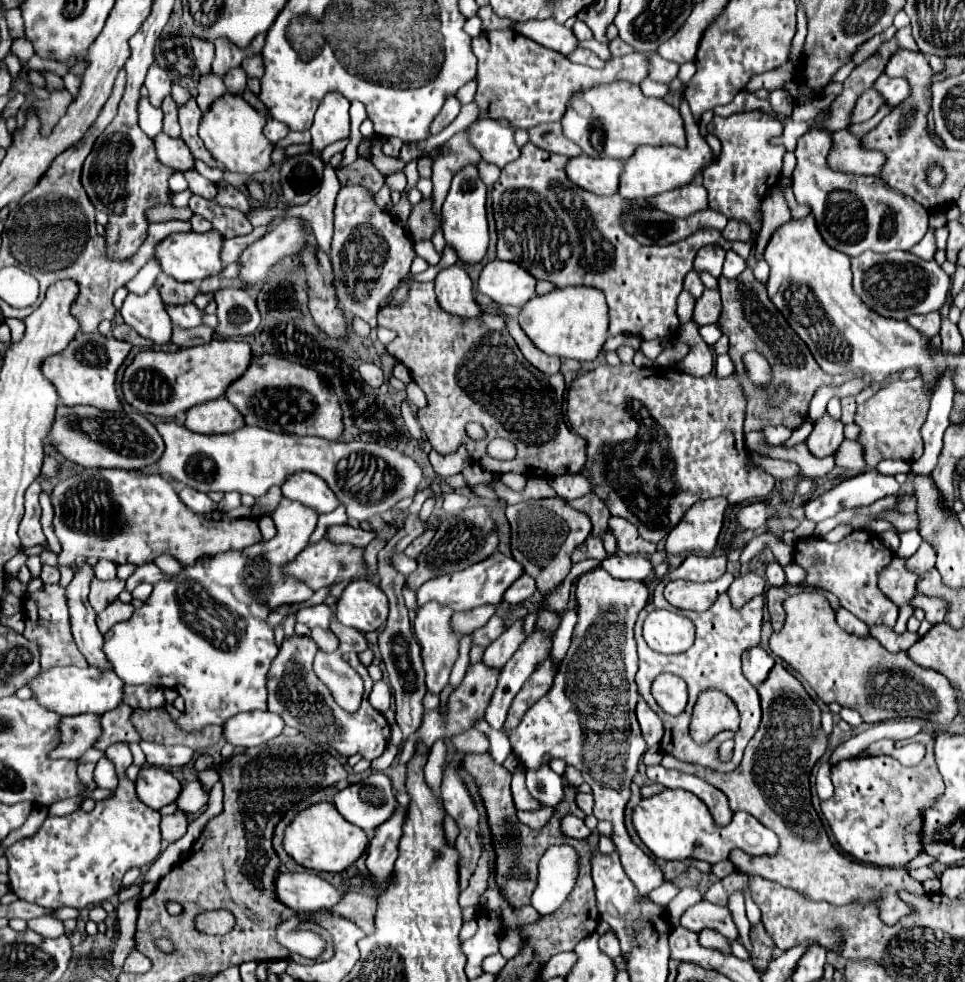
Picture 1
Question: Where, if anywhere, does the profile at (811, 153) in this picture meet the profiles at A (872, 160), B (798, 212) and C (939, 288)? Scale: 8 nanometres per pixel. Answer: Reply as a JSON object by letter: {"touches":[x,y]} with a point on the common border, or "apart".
{"A":{"touches":[844,170]},"B":{"touches":[797,201]},"C":{"touches":[880,252]}}

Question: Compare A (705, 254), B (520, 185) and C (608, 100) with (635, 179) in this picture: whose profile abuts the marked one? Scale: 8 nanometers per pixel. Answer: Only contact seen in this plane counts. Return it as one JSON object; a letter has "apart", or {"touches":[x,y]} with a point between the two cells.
{"A":"apart","B":{"touches":[625,197]},"C":{"touches":[667,144]}}

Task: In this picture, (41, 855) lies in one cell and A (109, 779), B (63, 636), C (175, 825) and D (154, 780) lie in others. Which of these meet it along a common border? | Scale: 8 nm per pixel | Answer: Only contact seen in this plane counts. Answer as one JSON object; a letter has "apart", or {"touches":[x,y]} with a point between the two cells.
{"A":{"touches":[115,769]},"B":"apart","C":{"touches":[159,828]},"D":{"touches":[141,800]}}

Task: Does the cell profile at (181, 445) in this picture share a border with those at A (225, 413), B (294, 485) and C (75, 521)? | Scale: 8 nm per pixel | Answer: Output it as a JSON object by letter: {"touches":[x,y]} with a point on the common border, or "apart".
{"A":{"touches":[213,434]},"B":{"touches":[319,477]},"C":{"touches":[163,477]}}

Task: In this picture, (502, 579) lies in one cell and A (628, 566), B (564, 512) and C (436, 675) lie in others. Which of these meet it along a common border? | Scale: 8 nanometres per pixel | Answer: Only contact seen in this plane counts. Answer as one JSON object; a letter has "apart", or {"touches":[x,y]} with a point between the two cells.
{"A":"apart","B":{"touches":[519,561]},"C":{"touches":[439,602]}}

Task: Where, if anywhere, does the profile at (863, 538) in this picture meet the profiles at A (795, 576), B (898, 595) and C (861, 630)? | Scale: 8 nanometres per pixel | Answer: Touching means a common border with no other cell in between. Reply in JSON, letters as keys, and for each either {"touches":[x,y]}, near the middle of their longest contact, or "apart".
{"A":{"touches":[802,570]},"B":{"touches":[885,593]},"C":{"touches":[854,615]}}

